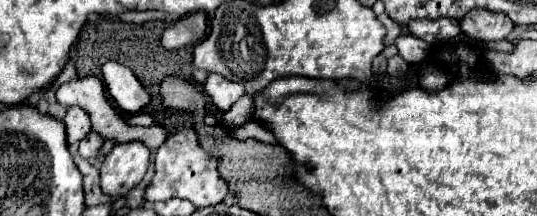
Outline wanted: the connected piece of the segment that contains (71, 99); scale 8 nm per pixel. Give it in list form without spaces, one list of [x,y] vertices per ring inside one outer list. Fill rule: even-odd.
[[[94,76],[78,78],[78,80],[72,80],[72,82],[62,84],[62,86],[56,90],[56,100],[58,100],[64,108],[70,108],[70,106],[86,108],[86,112],[88,112],[88,116],[90,116],[90,122],[92,122],[92,130],[98,132],[104,140],[114,140],[116,144],[130,142],[130,140],[138,140],[138,142],[146,144],[150,150],[156,150],[156,148],[162,146],[164,140],[168,138],[168,132],[166,132],[162,126],[150,126],[150,128],[130,126],[120,114],[116,114],[114,106],[108,102],[108,98],[106,98],[106,94],[104,94],[102,82],[100,82],[98,78],[94,78]]]

